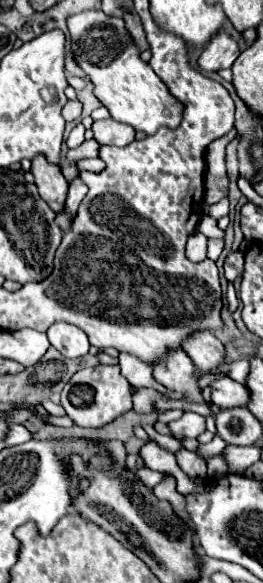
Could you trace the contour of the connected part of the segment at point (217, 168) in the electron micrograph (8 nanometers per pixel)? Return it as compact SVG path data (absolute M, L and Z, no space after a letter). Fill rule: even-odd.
M236 129L226 133L224 137L216 139L208 147L206 157L206 181L204 181L204 203L218 203L228 195L228 173L224 165L224 151L226 145L236 137Z

